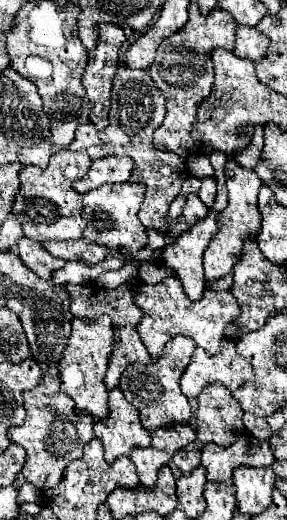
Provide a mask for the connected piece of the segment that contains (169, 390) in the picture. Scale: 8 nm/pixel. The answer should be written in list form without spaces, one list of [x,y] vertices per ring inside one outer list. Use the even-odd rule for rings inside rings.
[[[174,336],[172,340],[168,340],[168,344],[164,346],[164,352],[158,360],[154,360],[150,364],[134,362],[122,372],[120,390],[124,392],[126,400],[138,408],[140,422],[144,424],[144,428],[156,430],[160,426],[170,426],[172,422],[190,420],[192,408],[190,408],[188,398],[180,392],[178,380],[180,380],[182,372],[186,370],[194,350],[196,350],[196,344],[192,340],[188,340],[186,336]]]

